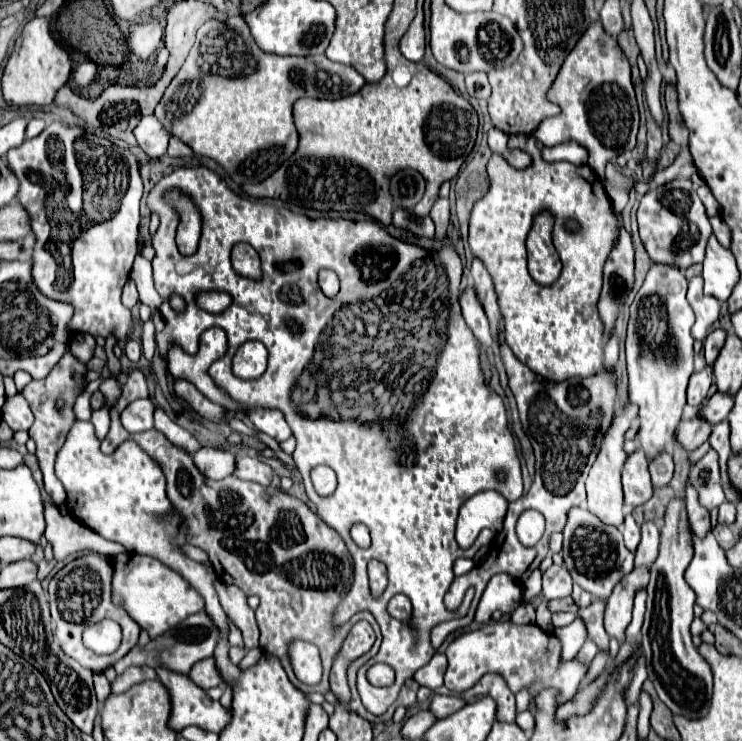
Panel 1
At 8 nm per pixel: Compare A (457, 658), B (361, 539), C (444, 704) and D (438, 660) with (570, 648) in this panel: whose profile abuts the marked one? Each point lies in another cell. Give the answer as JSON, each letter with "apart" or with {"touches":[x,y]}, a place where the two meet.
{"A":{"touches":[561,647]},"B":"apart","C":"apart","D":"apart"}

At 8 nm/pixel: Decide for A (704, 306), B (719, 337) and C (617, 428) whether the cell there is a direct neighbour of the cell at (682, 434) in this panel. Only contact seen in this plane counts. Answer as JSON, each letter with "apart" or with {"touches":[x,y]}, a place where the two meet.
{"A":"apart","B":"apart","C":"apart"}

